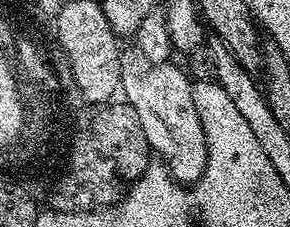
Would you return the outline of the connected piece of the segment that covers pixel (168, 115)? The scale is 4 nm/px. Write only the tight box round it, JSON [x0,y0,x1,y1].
[120,50,208,186]

